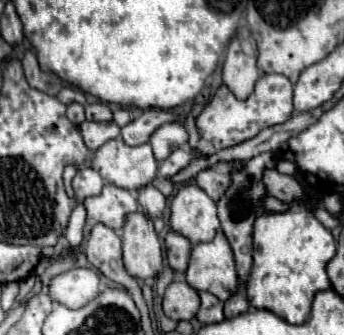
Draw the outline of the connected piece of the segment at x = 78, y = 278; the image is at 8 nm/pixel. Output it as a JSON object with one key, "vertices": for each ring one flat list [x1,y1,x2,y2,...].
{"vertices":[[71,269,49,281,47,295,69,309,79,309,93,297,97,297,99,289,99,277,95,275,95,271]]}

